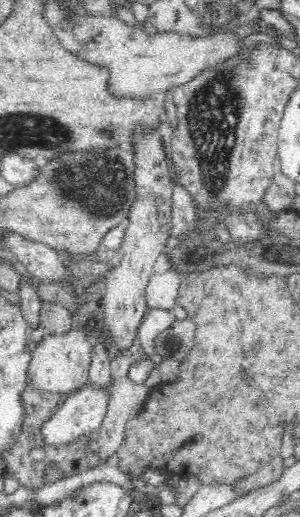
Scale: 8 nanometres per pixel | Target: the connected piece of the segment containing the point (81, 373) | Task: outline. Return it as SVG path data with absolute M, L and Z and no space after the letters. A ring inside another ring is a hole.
M70 329L65 333L45 333L43 339L37 343L28 367L26 387L45 392L56 392L66 395L78 387L89 382L89 355L91 342L83 330Z

